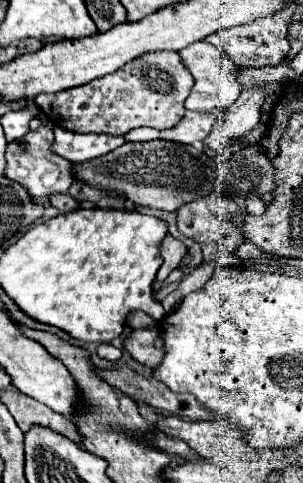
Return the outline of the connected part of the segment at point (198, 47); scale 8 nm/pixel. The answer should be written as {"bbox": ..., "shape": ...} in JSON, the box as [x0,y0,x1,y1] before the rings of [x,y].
{"bbox":[179,40,241,114],"shape":[[[201,40],[201,42],[193,42],[187,48],[179,50],[179,58],[187,66],[191,76],[195,78],[193,92],[185,100],[187,110],[223,114],[239,98],[241,86],[237,84],[237,76],[239,76],[241,68],[237,68],[219,48],[213,48],[213,44],[209,44],[207,40]]]}

